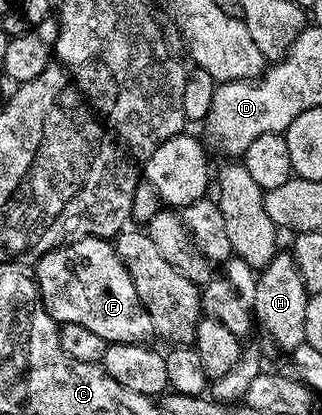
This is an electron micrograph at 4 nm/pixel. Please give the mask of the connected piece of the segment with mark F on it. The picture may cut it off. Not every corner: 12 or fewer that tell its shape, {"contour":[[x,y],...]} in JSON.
{"contour":[[107,239],[35,261],[44,308],[108,344],[156,327]]}

